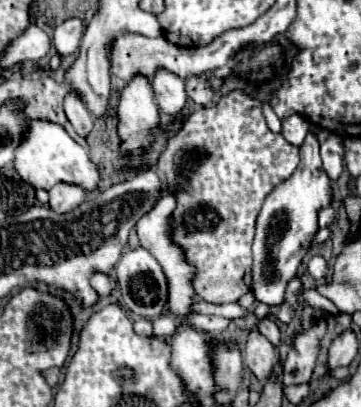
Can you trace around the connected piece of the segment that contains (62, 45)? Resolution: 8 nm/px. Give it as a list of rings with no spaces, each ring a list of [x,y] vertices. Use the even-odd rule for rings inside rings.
[[[72,17],[72,19],[66,19],[64,23],[60,23],[54,29],[54,47],[56,47],[58,55],[74,53],[78,49],[78,43],[80,43],[82,35],[84,35],[82,19]]]

